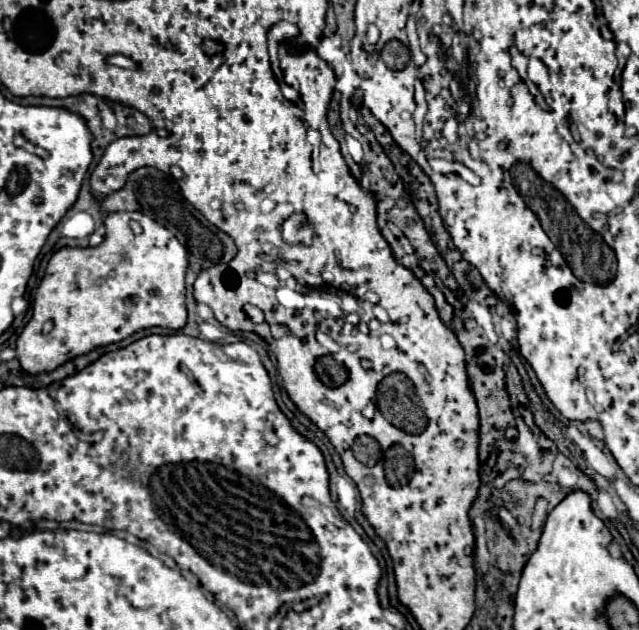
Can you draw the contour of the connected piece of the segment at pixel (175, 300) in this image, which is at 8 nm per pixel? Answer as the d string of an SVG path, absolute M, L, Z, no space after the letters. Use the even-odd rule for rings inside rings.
M109 212L105 218L105 242L97 248L63 247L57 250L45 276L37 288L33 300L33 316L21 336L16 341L16 357L21 368L29 374L53 372L65 362L71 362L83 354L89 354L95 348L121 342L133 332L163 326L171 330L181 330L187 320L185 310L185 270L187 270L187 248L175 238L175 235L162 224L147 218L141 212ZM131 220L137 220L141 226L137 234L131 228ZM51 320L53 330L41 334L41 326Z

